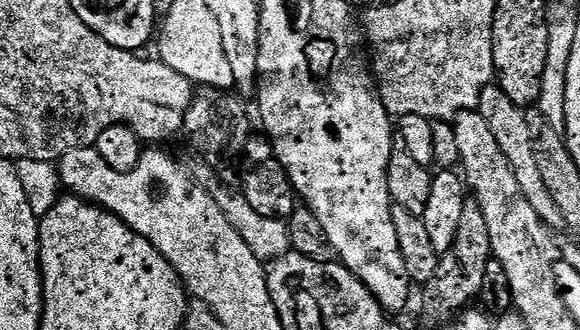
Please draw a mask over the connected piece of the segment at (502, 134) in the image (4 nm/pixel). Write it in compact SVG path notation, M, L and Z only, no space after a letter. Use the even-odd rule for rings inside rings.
M496 85L483 89L477 110L480 111L483 121L487 121L487 129L491 129L499 149L503 149L503 157L507 157L507 165L511 165L515 181L519 181L519 193L527 197L527 205L535 209L535 213L546 227L564 228L563 213L559 213L551 193L547 193L547 185L543 182L543 176L539 174L539 165L535 162L535 145L531 145L531 133L527 130L525 111L519 105L515 105L515 101L511 101L511 97L507 97L507 93L503 93L503 89Z

